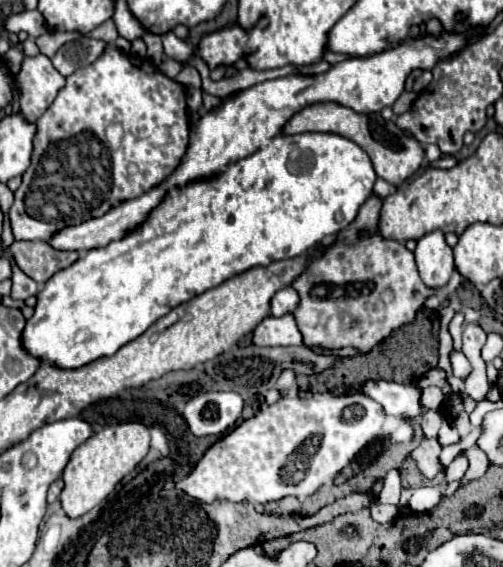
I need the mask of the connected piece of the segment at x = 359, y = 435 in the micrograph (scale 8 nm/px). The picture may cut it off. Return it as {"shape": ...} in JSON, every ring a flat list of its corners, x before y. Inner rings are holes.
{"shape":[[286,396,276,404,262,408,252,418,238,424,218,442,214,442,196,468,176,486,200,502,214,502,216,498,226,498,232,502,252,500,252,502,270,502,280,500,288,494,292,496,310,496,322,484,332,484,334,476,382,430,386,414,378,402,366,396]]}

